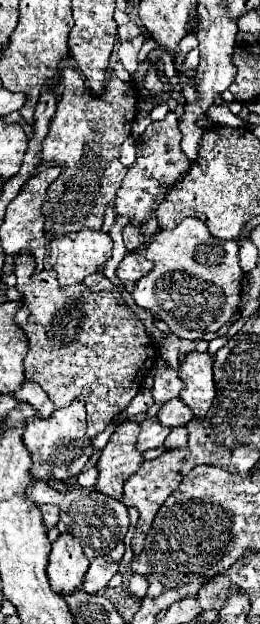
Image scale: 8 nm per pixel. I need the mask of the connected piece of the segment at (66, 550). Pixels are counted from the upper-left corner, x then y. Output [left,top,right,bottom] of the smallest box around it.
[46,532,90,594]

